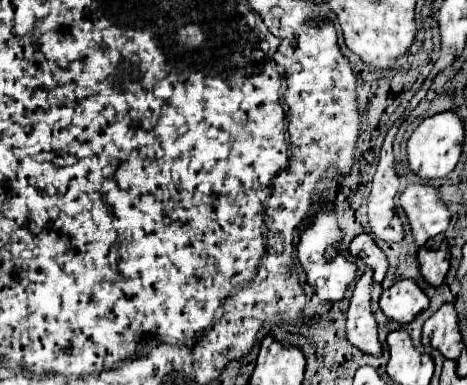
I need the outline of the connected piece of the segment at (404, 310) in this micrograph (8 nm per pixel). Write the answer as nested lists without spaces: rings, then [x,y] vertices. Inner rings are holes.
[[[399,280],[383,292],[379,304],[387,318],[409,324],[417,314],[429,308],[429,298],[415,280]]]

